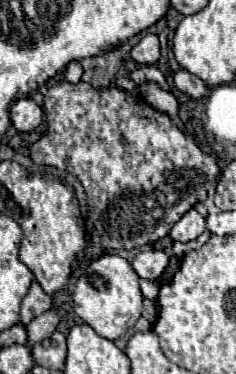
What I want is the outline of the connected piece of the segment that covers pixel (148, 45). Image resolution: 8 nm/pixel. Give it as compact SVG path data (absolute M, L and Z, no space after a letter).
M145 34L133 48L131 48L131 58L137 64L149 66L157 64L159 60L159 38L155 34Z

